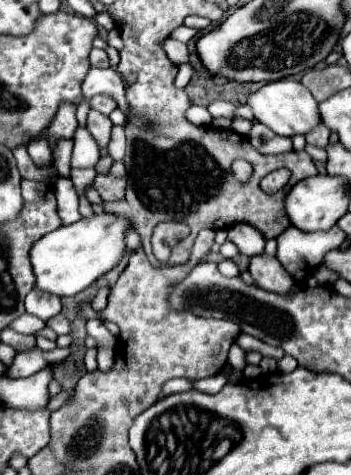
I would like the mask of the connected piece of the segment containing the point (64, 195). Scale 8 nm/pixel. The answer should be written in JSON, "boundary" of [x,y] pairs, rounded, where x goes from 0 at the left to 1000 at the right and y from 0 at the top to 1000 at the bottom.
{"boundary":[[[165,375],[165,383],[154,387],[154,404],[160,404],[165,455],[177,459],[177,472],[217,467],[228,459],[228,446],[222,446],[222,413],[205,383],[194,375]]]}

